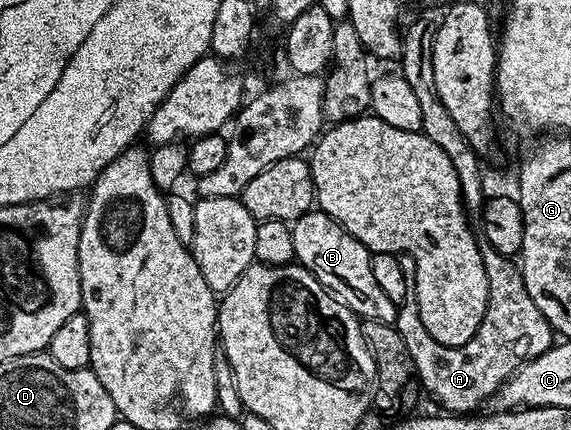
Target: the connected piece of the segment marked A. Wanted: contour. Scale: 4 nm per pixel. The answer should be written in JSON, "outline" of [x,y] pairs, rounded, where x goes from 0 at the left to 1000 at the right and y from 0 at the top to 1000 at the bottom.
{"outline":[[[860,579],[848,584],[848,614],[851,616],[851,644],[855,647],[855,716],[844,737],[844,756],[830,774],[830,784],[823,784],[823,793],[816,793],[816,802],[809,802],[807,807],[783,807],[767,793],[760,793],[760,784],[753,784],[753,774],[746,774],[746,765],[739,756],[739,737],[732,728],[727,684],[715,684],[711,700],[699,707],[694,719],[694,747],[690,756],[697,765],[697,774],[704,774],[704,793],[711,800],[711,812],[718,821],[718,840],[725,840],[734,898],[741,902],[741,907],[744,900],[744,905],[750,907],[774,944],[778,944],[772,949],[785,960],[827,960],[835,951],[846,949],[841,944],[844,944],[846,937],[853,940],[856,930],[860,930],[863,914],[867,914],[867,909],[874,905],[874,900],[877,900],[884,886],[914,851],[916,844],[926,844],[930,835],[942,830],[949,821],[956,821],[970,805],[970,772],[967,758],[963,758],[956,747],[956,737],[949,737],[949,719],[942,719],[942,709],[935,709],[935,698],[928,693],[928,681],[921,681],[921,663],[911,642],[909,619],[905,619],[891,595],[874,593],[870,584],[863,584]]]}

